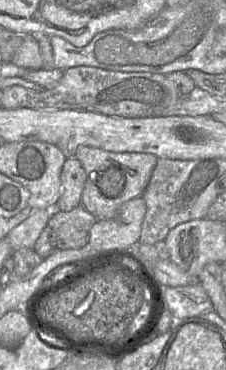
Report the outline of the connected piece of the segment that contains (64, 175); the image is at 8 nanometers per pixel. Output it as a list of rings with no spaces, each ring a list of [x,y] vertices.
[[[76,157],[66,158],[61,172],[61,193],[56,207],[69,212],[81,205],[86,173]]]

